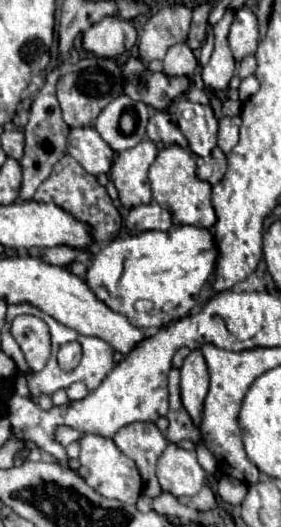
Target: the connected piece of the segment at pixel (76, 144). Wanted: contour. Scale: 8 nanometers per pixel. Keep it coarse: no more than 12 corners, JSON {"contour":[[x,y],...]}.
{"contour":[[74,128],[68,154],[88,174],[112,168],[114,150],[96,128]]}

